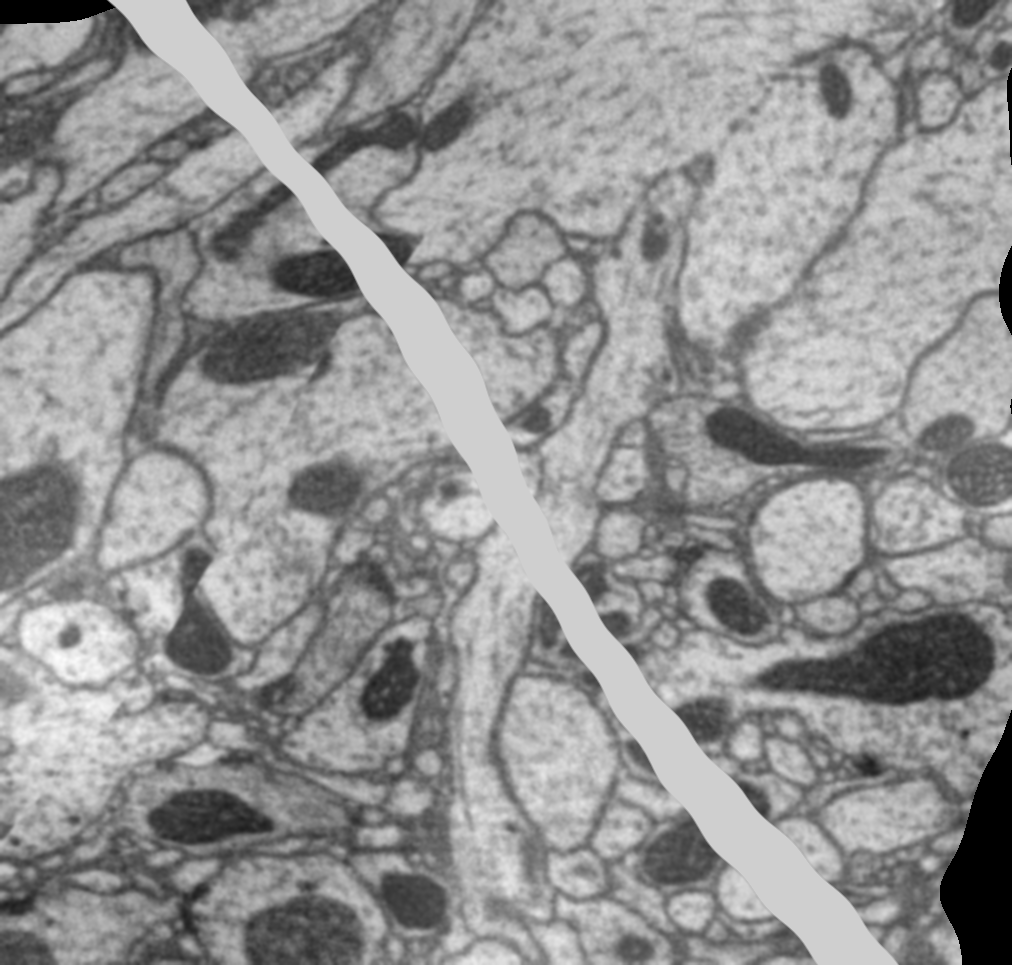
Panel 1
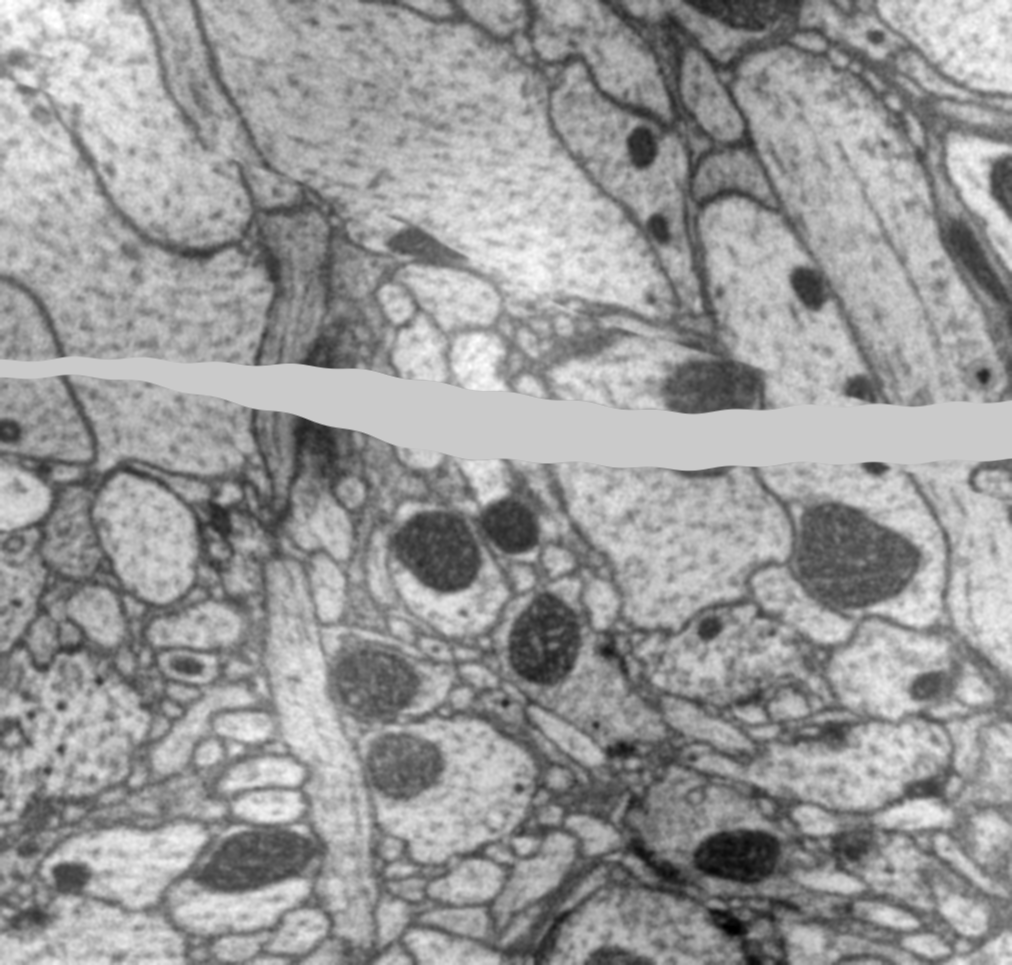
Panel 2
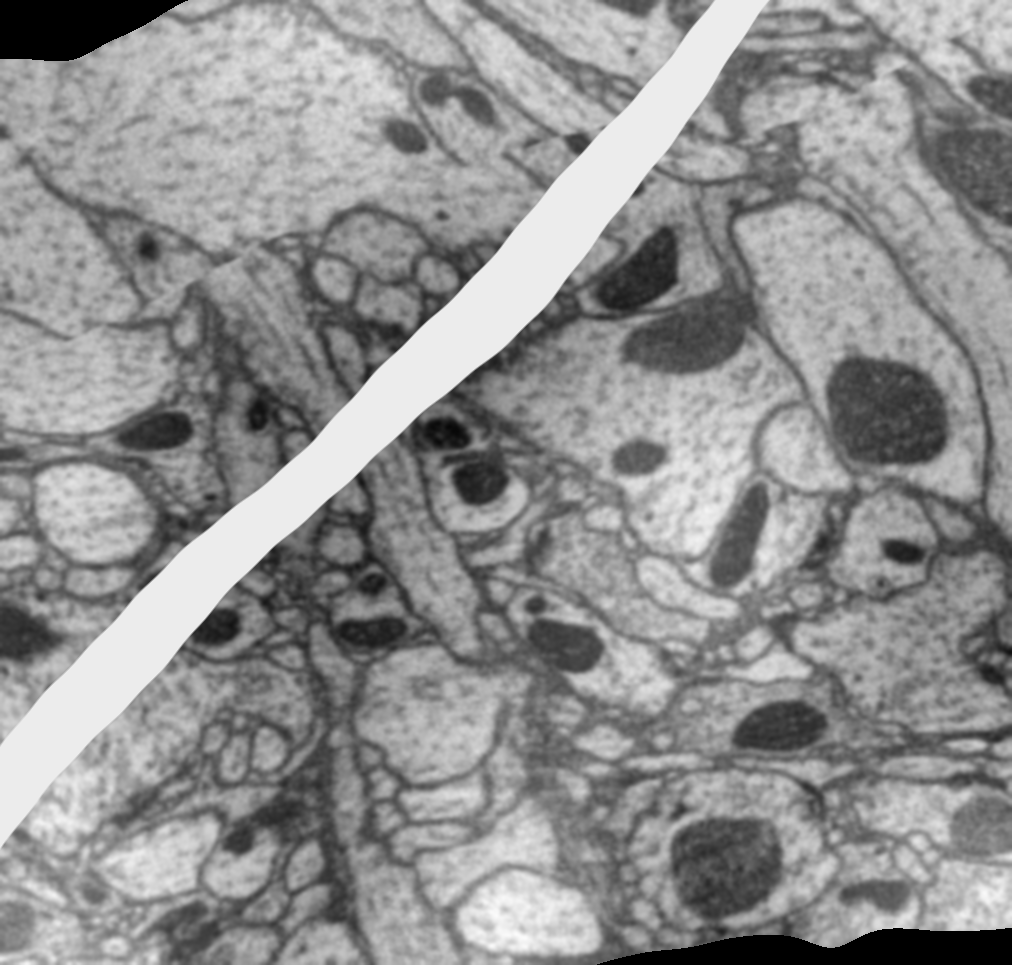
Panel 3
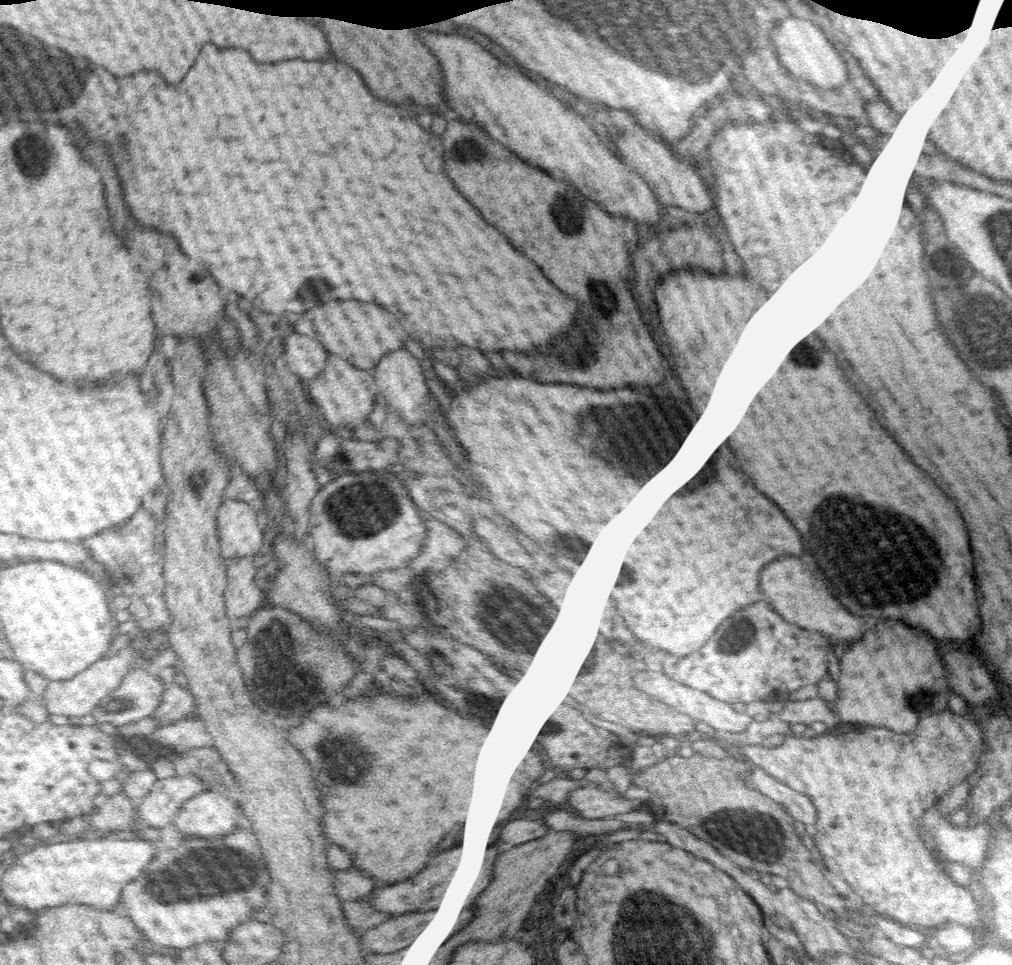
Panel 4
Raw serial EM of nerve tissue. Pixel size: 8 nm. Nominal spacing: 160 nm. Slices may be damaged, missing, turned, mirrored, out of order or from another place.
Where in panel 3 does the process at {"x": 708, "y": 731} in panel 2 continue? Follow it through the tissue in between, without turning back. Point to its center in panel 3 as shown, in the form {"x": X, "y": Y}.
{"x": 666, "y": 582}

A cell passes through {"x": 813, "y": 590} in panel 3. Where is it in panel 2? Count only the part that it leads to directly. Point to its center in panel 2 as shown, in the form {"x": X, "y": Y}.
{"x": 791, "y": 704}

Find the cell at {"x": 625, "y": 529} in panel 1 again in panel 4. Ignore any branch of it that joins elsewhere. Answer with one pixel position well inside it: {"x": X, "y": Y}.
{"x": 242, "y": 598}

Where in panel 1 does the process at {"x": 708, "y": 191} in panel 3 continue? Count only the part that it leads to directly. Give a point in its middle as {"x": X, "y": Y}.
{"x": 167, "y": 254}

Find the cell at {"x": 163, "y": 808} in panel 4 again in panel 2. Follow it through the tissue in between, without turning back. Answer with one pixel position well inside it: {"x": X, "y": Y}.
{"x": 284, "y": 772}

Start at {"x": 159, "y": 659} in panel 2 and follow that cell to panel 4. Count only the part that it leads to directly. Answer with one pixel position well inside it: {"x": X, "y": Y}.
{"x": 137, "y": 699}

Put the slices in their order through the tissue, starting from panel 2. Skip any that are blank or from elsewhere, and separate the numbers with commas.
2, 4, 3, 1

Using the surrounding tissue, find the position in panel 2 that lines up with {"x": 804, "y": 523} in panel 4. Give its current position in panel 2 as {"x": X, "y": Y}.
{"x": 792, "y": 527}

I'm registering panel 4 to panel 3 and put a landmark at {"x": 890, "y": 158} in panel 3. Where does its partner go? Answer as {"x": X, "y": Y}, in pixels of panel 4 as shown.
{"x": 869, "y": 295}

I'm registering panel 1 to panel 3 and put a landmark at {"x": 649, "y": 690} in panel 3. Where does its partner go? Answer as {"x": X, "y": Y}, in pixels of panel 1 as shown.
{"x": 319, "y": 753}

